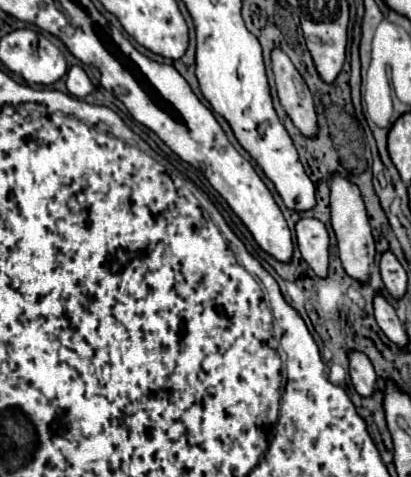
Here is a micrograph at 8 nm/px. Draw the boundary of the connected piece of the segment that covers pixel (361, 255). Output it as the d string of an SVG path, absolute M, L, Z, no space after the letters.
M334 173L330 181L330 221L338 239L338 251L340 251L340 261L344 271L352 279L368 283L370 265L374 263L374 239L370 233L366 207L360 197L360 189L340 173Z

